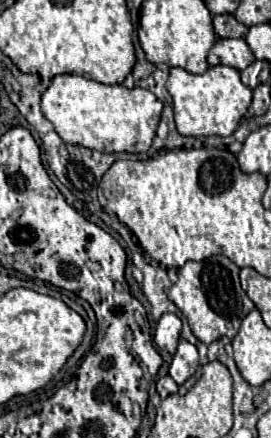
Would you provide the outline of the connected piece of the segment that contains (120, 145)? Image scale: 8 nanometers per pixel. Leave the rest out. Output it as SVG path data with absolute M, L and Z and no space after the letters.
M76 74L56 76L42 94L40 108L66 144L78 144L106 154L148 152L162 114L162 102L144 88L130 90L122 84L106 86Z

